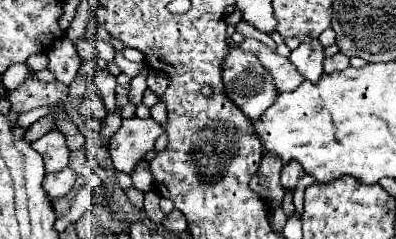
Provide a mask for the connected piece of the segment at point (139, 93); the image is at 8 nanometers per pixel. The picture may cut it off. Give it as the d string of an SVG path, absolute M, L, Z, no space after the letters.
M149 67L143 69L143 73L139 73L137 77L131 79L131 87L129 87L129 99L133 105L141 105L141 99L143 99L143 91L147 89L145 85L145 79L149 75Z

